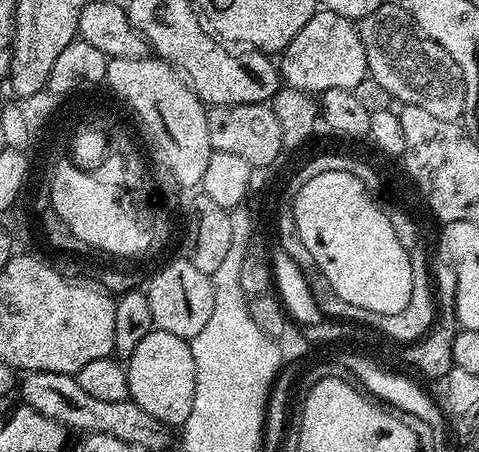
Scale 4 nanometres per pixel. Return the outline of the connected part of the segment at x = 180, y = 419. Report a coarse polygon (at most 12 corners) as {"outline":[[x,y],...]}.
{"outline":[[156,328],[127,357],[128,395],[182,426],[194,406],[189,341]]}

